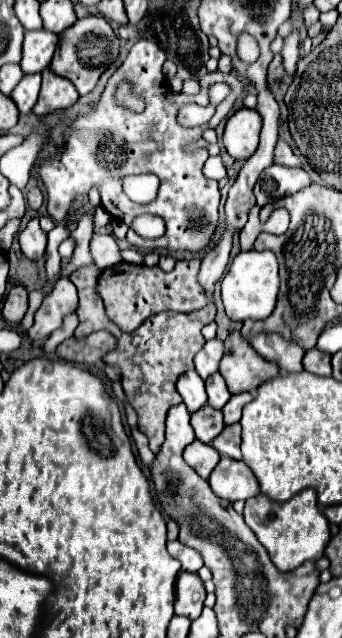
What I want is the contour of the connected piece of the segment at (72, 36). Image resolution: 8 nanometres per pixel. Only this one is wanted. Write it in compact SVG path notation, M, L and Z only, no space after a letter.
M89 16L89 18L77 20L71 28L67 28L59 36L59 52L51 62L51 70L57 76L71 80L79 90L79 94L85 96L95 88L99 76L117 58L117 54L119 54L119 38L113 32L111 24L103 16Z

